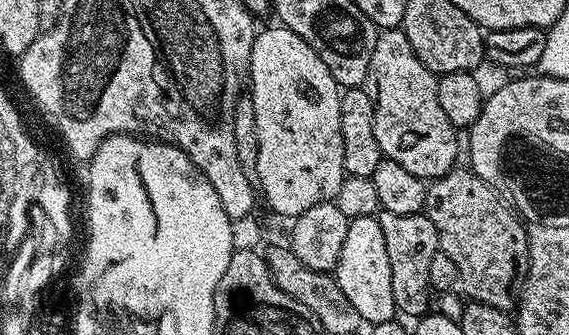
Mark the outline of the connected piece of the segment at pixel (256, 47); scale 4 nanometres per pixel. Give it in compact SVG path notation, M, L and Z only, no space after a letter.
M281 25L266 27L257 32L250 54L248 94L256 113L256 165L260 191L266 194L270 207L278 215L297 217L308 213L312 205L329 203L335 198L346 178L344 169L344 137L340 133L340 101L342 91L328 73L328 65L320 61L316 49L308 45L292 29Z

